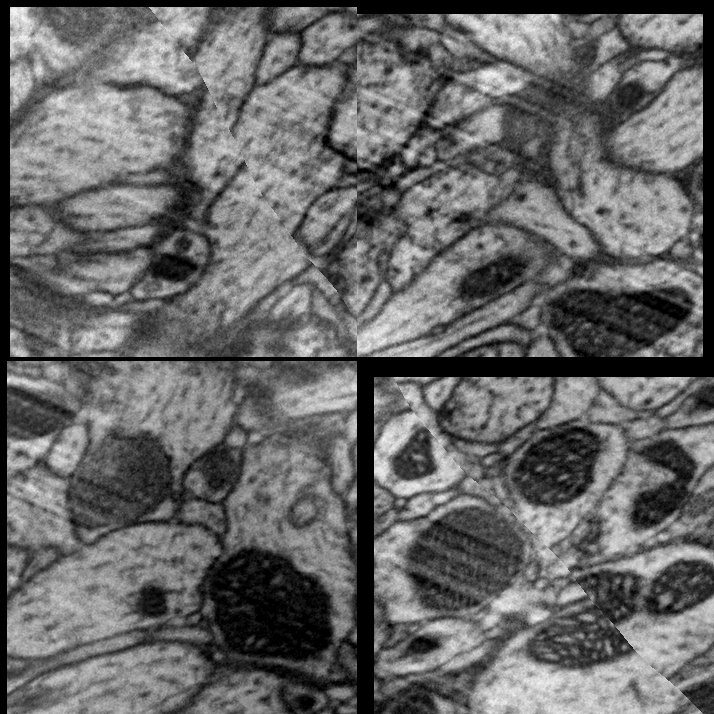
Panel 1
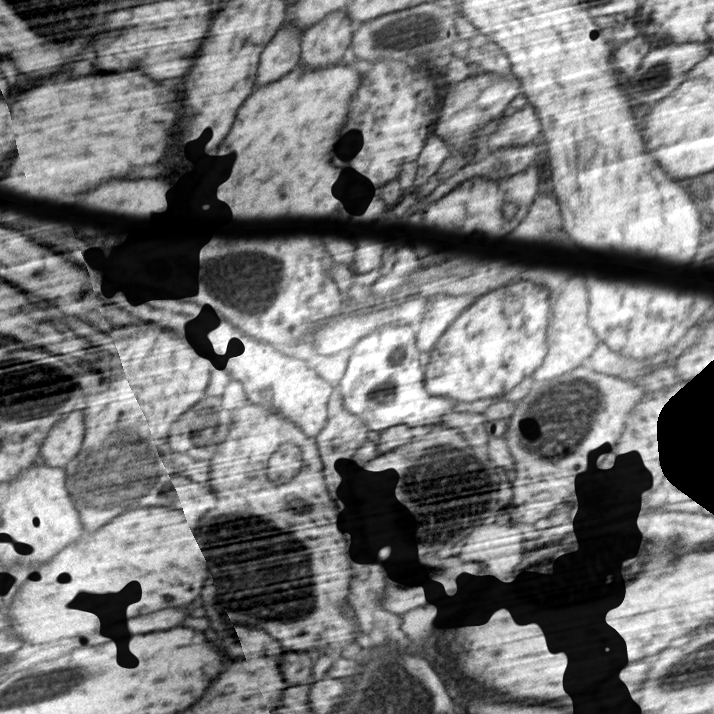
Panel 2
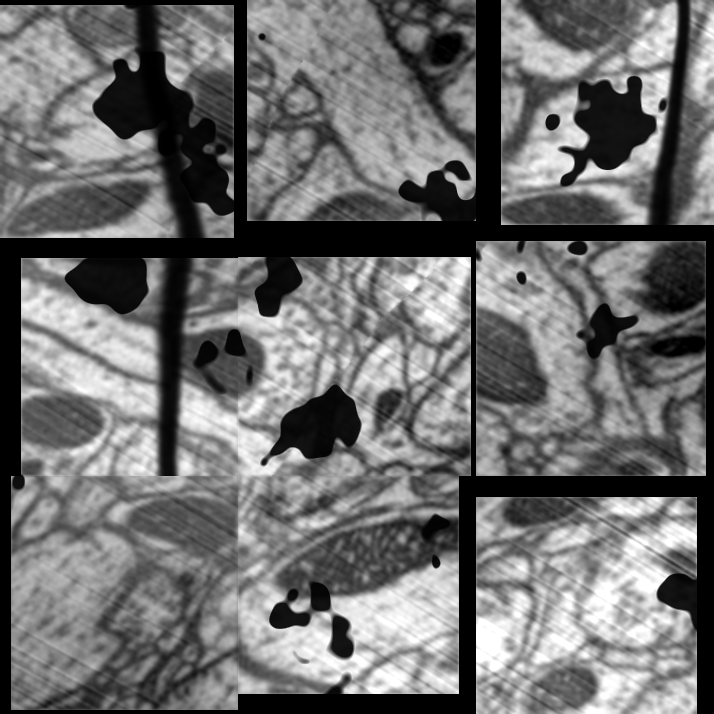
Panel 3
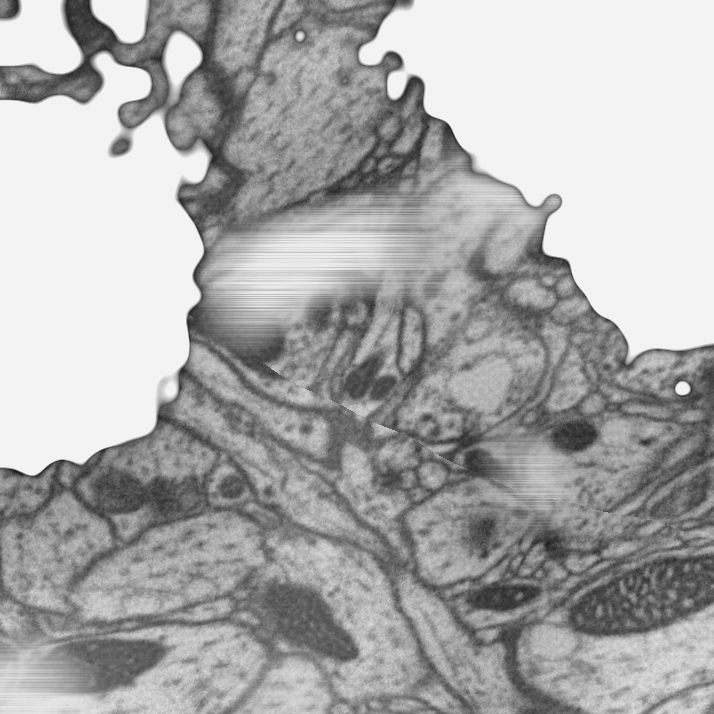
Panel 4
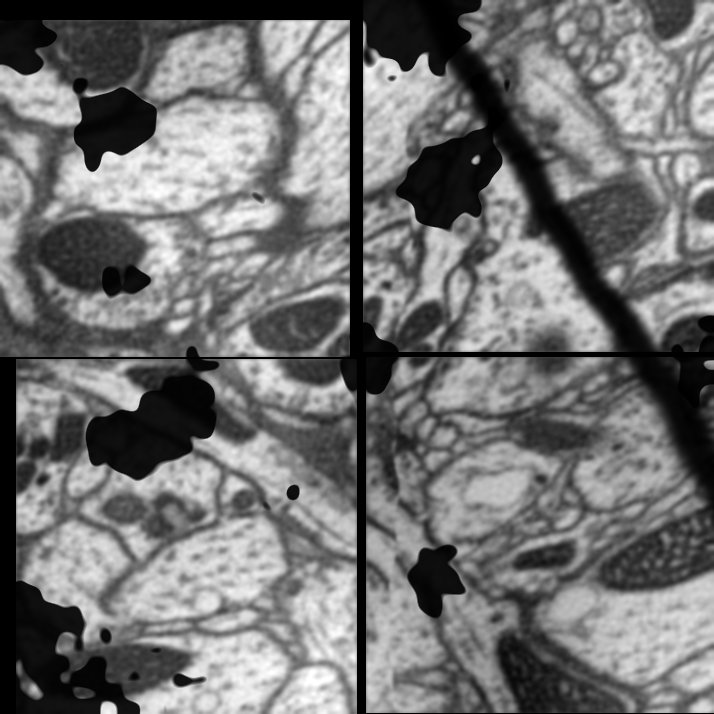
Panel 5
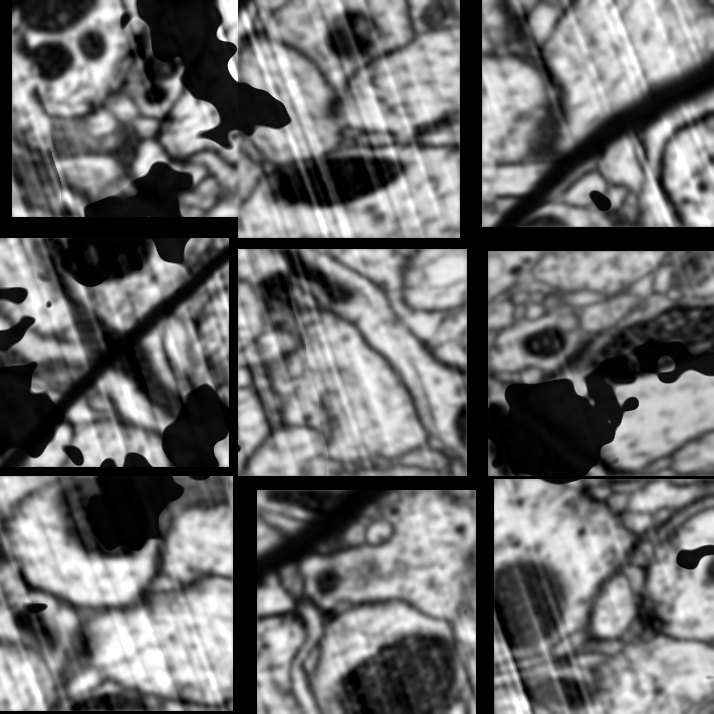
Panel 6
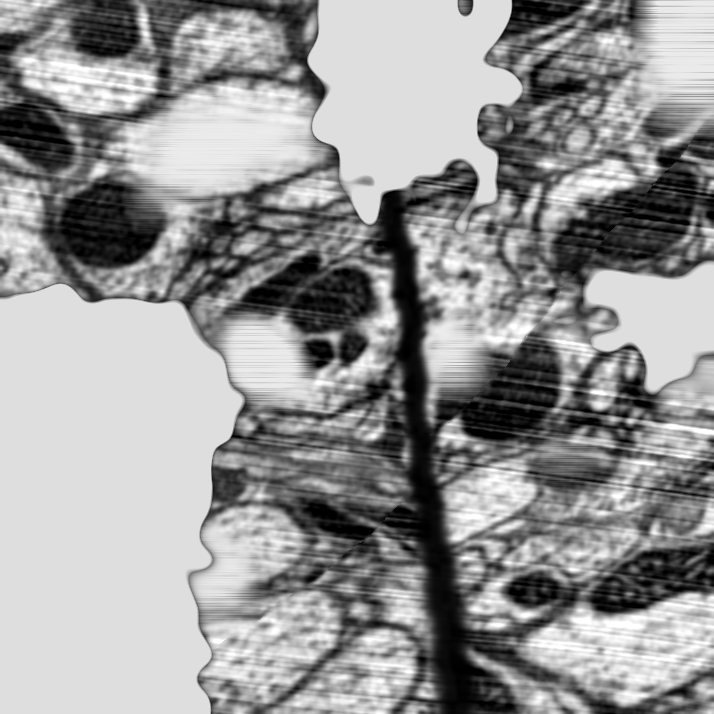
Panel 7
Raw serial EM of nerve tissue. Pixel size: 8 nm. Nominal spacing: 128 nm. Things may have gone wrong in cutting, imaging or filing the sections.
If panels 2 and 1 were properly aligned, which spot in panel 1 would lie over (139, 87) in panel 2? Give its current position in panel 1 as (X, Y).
(168, 100)

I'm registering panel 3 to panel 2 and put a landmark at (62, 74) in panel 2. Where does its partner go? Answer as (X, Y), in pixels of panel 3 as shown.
(578, 69)

